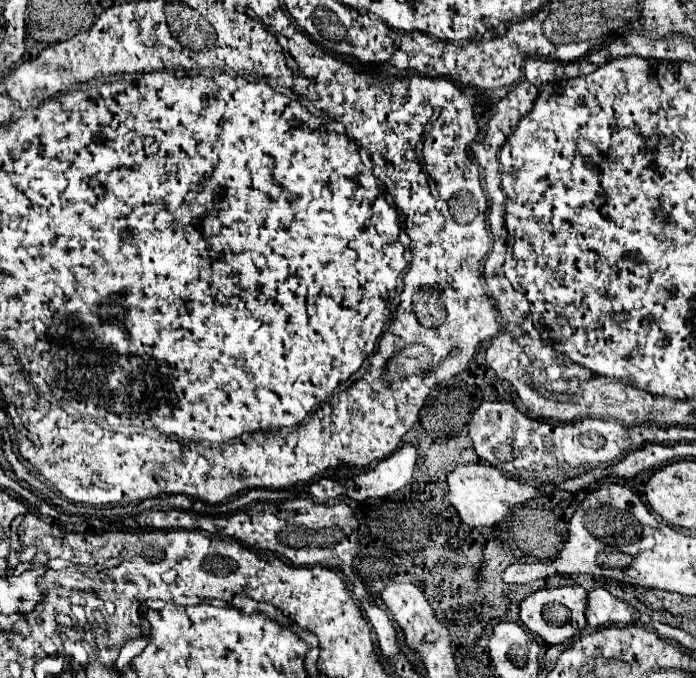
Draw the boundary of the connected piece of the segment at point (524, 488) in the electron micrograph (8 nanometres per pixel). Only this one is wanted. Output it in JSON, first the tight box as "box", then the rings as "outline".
{"box":[447,463,537,527],"outline":[[[489,463],[461,465],[453,469],[447,477],[447,499],[457,511],[459,519],[469,527],[493,527],[501,519],[505,519],[515,507],[521,507],[533,497],[537,497],[535,487],[505,477],[499,469],[495,469]]]}

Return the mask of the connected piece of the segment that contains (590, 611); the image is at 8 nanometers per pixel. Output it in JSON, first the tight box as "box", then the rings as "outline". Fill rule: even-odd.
{"box":[585,589,637,627],"outline":[[[589,589],[587,591],[587,609],[585,609],[585,619],[593,627],[603,627],[611,623],[619,625],[629,625],[635,623],[637,611],[629,607],[625,601],[611,597],[607,589]]]}

